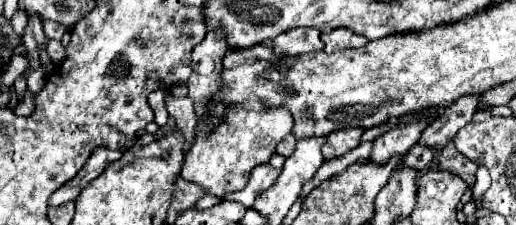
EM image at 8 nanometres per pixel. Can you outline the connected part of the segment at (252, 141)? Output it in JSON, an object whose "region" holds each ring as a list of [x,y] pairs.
{"region":[[[260,101],[246,103],[244,107],[228,107],[222,121],[224,123],[212,127],[212,131],[204,119],[198,121],[196,141],[190,147],[186,163],[180,171],[180,177],[184,181],[196,183],[218,199],[224,199],[228,191],[244,189],[250,171],[260,163],[268,163],[276,145],[292,131],[292,115],[286,107],[264,109]]]}

